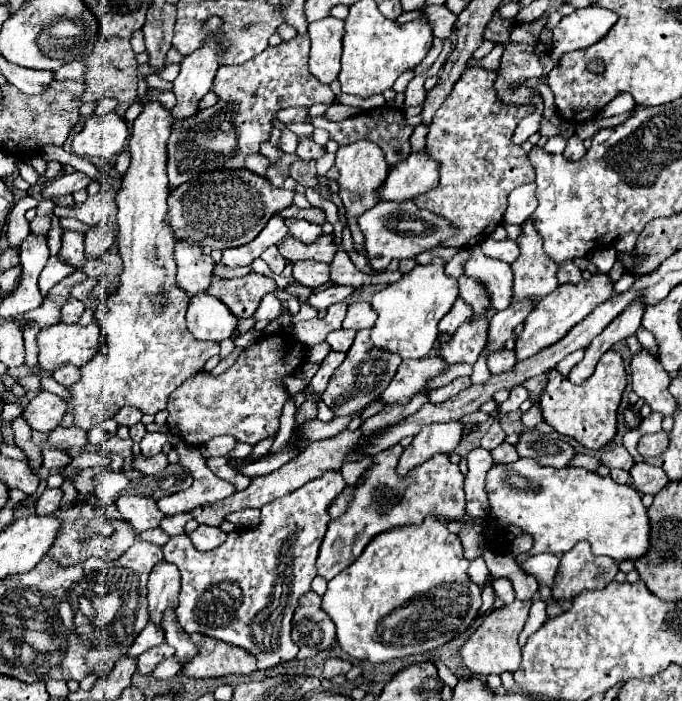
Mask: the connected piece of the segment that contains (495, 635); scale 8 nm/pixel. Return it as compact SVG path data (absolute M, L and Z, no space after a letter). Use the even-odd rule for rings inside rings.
M515 599L511 605L505 605L503 609L491 611L483 623L475 629L475 633L469 637L469 641L461 649L463 663L471 669L471 673L479 677L487 677L491 673L501 675L503 671L515 673L521 667L521 647L517 643L517 635L523 631L523 625L529 615L531 601L519 601Z

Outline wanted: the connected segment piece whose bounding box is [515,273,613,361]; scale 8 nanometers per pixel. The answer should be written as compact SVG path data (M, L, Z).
M599 273L593 275L589 281L581 281L579 285L559 285L551 295L541 299L541 303L527 315L523 323L523 331L515 341L515 357L517 361L529 359L535 353L543 351L545 347L551 347L559 339L563 339L577 323L581 323L597 305L607 301L613 295L613 283L609 281L607 275Z

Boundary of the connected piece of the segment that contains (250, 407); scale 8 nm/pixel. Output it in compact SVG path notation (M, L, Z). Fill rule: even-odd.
M279 331L279 333L263 335L261 339L257 339L257 343L253 343L251 347L239 353L235 363L225 373L211 377L209 373L201 371L189 377L181 387L177 387L177 391L173 391L173 395L169 397L169 405L167 405L169 425L177 427L181 431L183 441L193 447L201 447L217 435L229 435L235 441L249 443L249 445L255 445L267 437L273 437L277 435L277 429L279 429L279 417L281 417L283 405L291 399L291 395L283 385L283 379L293 375L295 369L305 359L307 359L307 347L301 347L301 343L297 343L289 333Z

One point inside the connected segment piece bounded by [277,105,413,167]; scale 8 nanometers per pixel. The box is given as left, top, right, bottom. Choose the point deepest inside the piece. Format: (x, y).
(386, 125)

